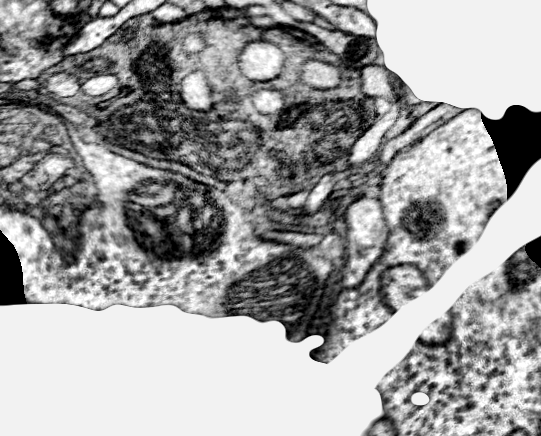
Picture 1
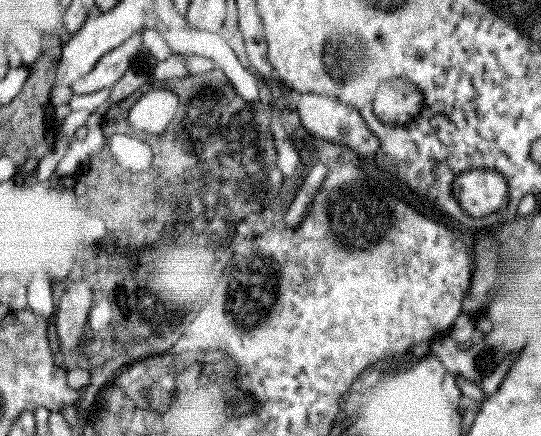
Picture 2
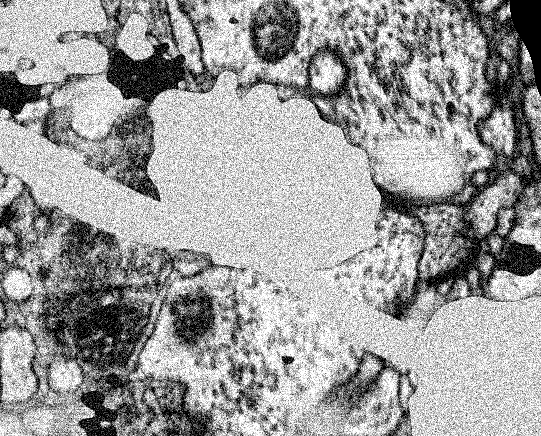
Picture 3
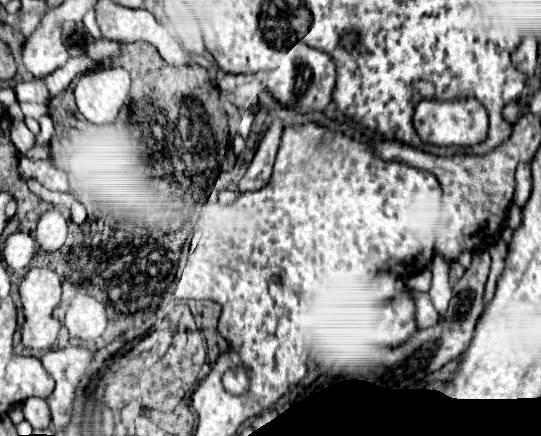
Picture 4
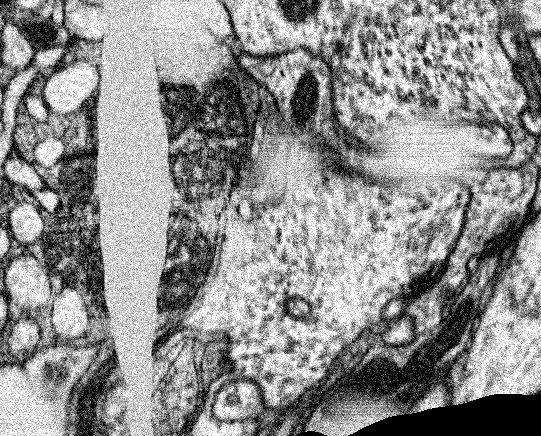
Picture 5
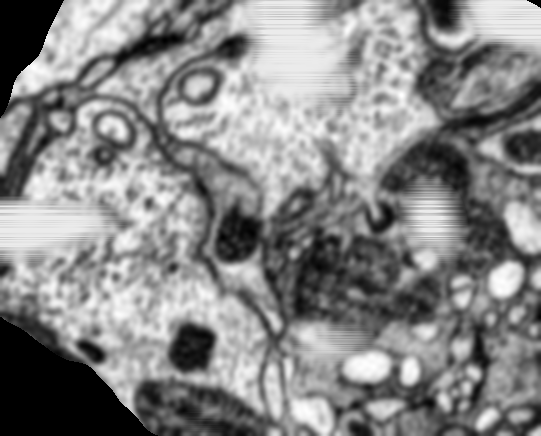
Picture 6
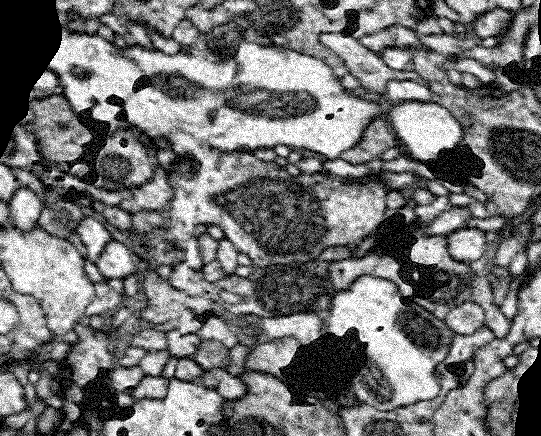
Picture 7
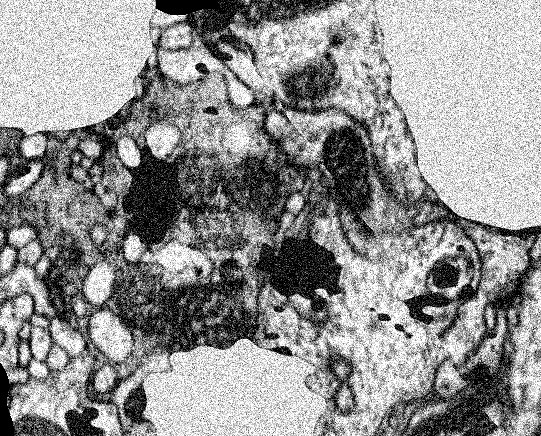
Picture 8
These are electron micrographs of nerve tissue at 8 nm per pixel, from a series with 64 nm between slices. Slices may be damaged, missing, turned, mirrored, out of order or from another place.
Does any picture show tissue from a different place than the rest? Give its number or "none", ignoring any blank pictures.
7

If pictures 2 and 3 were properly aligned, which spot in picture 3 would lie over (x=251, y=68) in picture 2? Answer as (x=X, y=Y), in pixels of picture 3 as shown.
(x=189, y=69)

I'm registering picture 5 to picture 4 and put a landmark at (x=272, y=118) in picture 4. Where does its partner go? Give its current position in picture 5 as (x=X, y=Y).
(x=283, y=123)

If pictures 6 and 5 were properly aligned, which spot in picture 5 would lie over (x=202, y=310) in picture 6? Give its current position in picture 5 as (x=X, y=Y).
(x=302, y=27)

